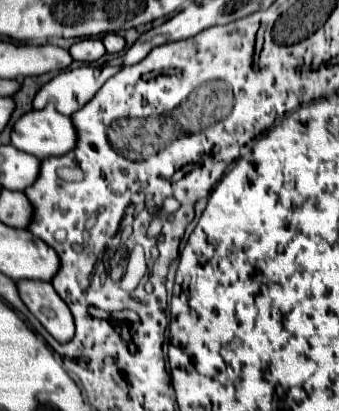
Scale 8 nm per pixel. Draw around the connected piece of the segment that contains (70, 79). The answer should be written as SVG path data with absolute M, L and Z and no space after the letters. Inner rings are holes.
M83 65L79 69L63 71L39 89L33 99L33 109L43 109L45 105L53 103L59 113L71 115L87 101L91 101L93 95L101 89L101 85L117 71L119 65Z

